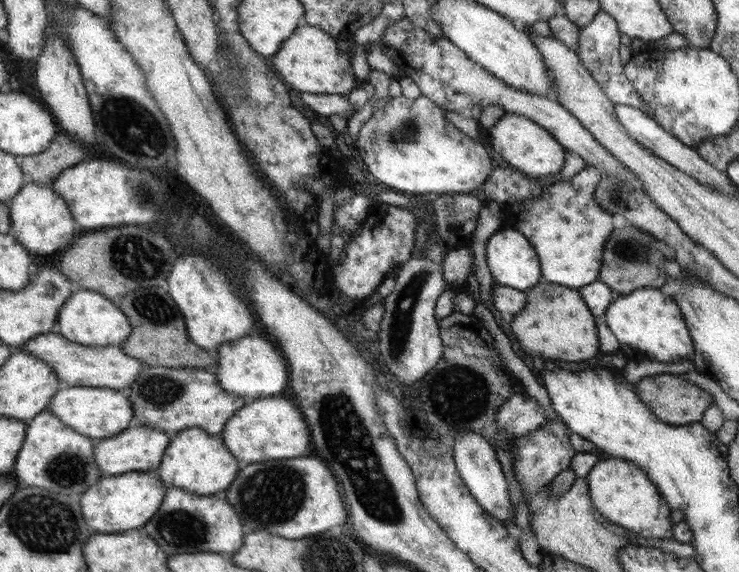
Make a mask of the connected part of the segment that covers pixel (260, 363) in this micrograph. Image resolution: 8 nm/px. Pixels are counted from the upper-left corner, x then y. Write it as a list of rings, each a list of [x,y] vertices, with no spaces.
[[[254,333],[243,339],[232,340],[218,347],[215,354],[218,362],[213,369],[218,375],[219,384],[226,392],[236,396],[252,396],[252,398],[274,396],[282,392],[289,382],[286,357],[282,349],[276,348],[274,342],[270,342],[266,336],[256,336]]]

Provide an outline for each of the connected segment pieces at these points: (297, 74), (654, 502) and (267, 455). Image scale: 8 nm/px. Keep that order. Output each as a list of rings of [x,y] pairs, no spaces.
[[[300,25],[281,50],[268,59],[272,60],[272,68],[283,76],[283,80],[300,92],[346,95],[356,86],[357,77],[350,56],[339,47],[335,37],[315,25]]]
[[[608,457],[599,460],[585,477],[595,508],[608,520],[623,525],[638,536],[673,539],[672,522],[670,522],[671,507],[663,499],[657,485],[639,465],[622,458]]]
[[[262,398],[250,402],[227,420],[224,431],[220,433],[227,445],[240,462],[262,462],[278,458],[304,456],[310,446],[310,432],[300,410],[286,398]]]

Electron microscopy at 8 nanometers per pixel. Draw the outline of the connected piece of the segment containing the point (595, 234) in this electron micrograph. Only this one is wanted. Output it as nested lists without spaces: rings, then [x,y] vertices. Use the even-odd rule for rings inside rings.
[[[588,166],[580,173],[572,176],[568,182],[558,182],[550,184],[548,190],[536,200],[524,200],[522,204],[511,204],[508,219],[513,220],[509,223],[512,228],[523,232],[535,251],[539,255],[542,264],[544,281],[552,281],[554,284],[562,284],[565,287],[579,289],[599,280],[599,272],[603,268],[603,252],[606,250],[607,240],[615,230],[614,217],[599,202],[592,198],[594,186],[598,186],[601,179],[601,172],[598,168]]]

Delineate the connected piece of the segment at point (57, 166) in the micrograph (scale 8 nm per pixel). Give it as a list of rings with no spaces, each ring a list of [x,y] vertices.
[[[65,133],[64,136],[59,134],[51,146],[40,155],[18,158],[27,181],[51,184],[64,170],[78,164],[86,156],[86,150],[76,142],[78,140]]]

